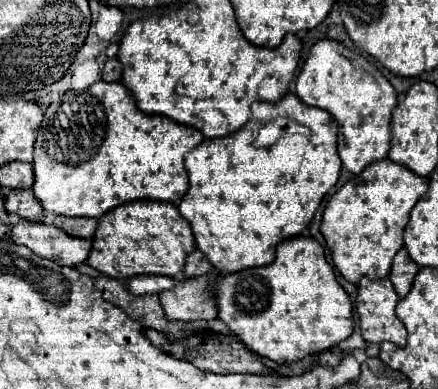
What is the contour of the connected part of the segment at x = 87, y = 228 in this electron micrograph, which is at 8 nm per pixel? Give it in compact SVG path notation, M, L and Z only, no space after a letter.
M54 216L52 226L64 230L76 238L92 238L98 226L96 218L70 218L70 216Z

